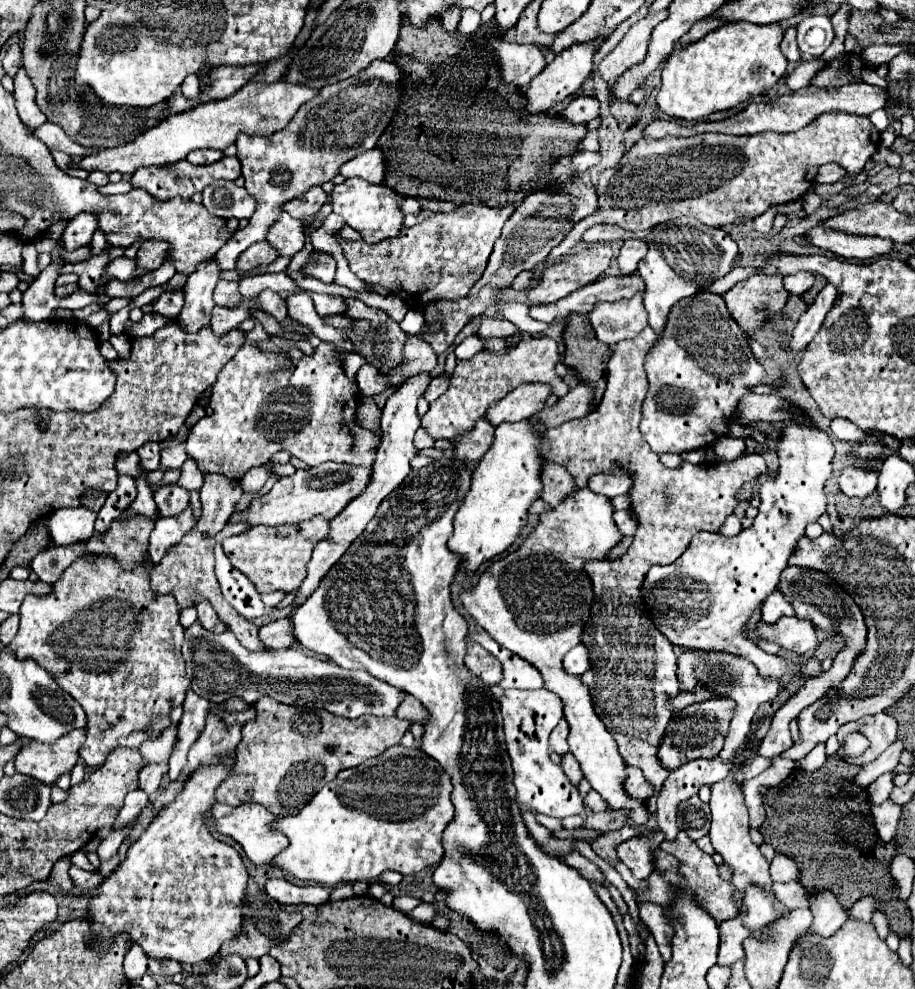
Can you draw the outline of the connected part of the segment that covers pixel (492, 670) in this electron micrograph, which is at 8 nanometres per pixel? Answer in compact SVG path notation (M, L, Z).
M468 644L464 664L474 676L478 676L488 686L494 686L494 684L498 684L502 680L500 660L494 658L488 650L480 648L480 644Z

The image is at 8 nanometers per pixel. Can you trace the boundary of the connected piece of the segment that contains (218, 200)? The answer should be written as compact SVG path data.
M212 182L202 192L202 204L214 216L222 218L250 218L256 210L256 202L250 200L246 188L234 182Z

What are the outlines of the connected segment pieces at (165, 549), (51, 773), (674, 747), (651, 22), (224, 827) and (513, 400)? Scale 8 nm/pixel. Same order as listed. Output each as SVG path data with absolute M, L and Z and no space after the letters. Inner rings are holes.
M186 508L184 514L180 516L172 516L172 518L158 518L156 526L150 534L150 546L148 546L148 556L152 560L152 564L158 564L164 554L170 552L170 548L174 548L176 544L180 544L182 536L194 526L194 518L192 518L192 508Z
M72 730L60 736L56 744L40 744L36 740L30 740L14 760L16 770L42 784L52 786L62 774L70 772L76 766L78 750L84 744L84 738L84 730Z
M710 698L698 704L692 704L684 710L676 710L664 730L664 738L658 748L658 760L662 768L674 770L690 760L696 758L714 758L722 750L724 736L728 732L730 720L732 720L732 700L726 698Z
M668 10L662 12L650 12L646 18L636 22L622 42L600 62L598 74L604 82L614 84L616 78L620 78L626 70L630 70L636 64L642 64L648 52L648 42L652 36L652 30L668 18Z
M216 802L210 808L210 812L212 812L212 818L214 818L216 830L220 834L224 834L224 836L234 838L242 846L242 850L246 852L246 856L250 858L250 862L254 866L270 866L270 864L274 864L272 860L282 852L282 848L288 846L288 838L282 832L272 830L272 822L276 820L276 816L270 814L260 804L244 804L244 806L232 808L232 806Z
M524 384L516 390L508 392L502 400L488 406L484 412L484 418L492 426L500 426L504 422L520 422L528 420L536 412L544 408L544 402L550 394L550 388L544 388L544 384Z

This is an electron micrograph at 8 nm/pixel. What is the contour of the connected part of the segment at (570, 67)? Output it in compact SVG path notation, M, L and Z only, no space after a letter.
M594 40L594 44L576 44L572 48L568 48L568 52L562 52L560 56L556 56L530 84L528 88L524 88L524 98L526 98L526 110L530 114L538 114L538 112L548 112L552 106L556 106L558 102L562 102L564 98L568 98L570 94L574 94L582 82L590 76L590 68L592 68L592 56L596 52L596 48L600 46L600 42Z

